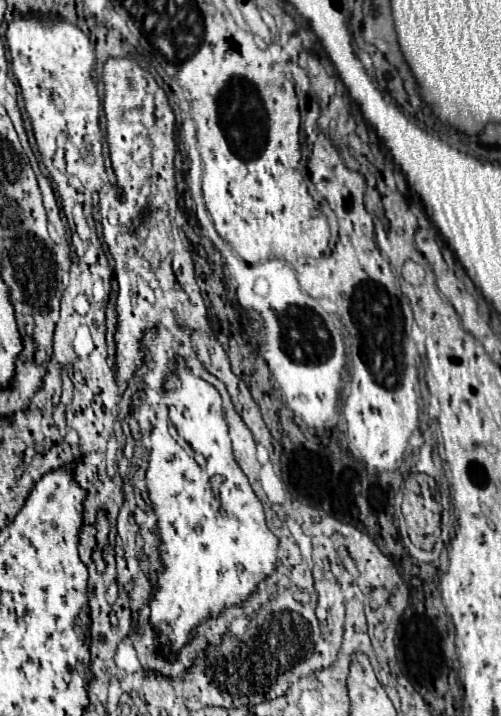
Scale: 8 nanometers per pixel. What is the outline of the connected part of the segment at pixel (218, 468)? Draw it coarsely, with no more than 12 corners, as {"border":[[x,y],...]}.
{"border":[[178,354],[146,488],[148,608],[186,646],[276,572],[218,390]]}

